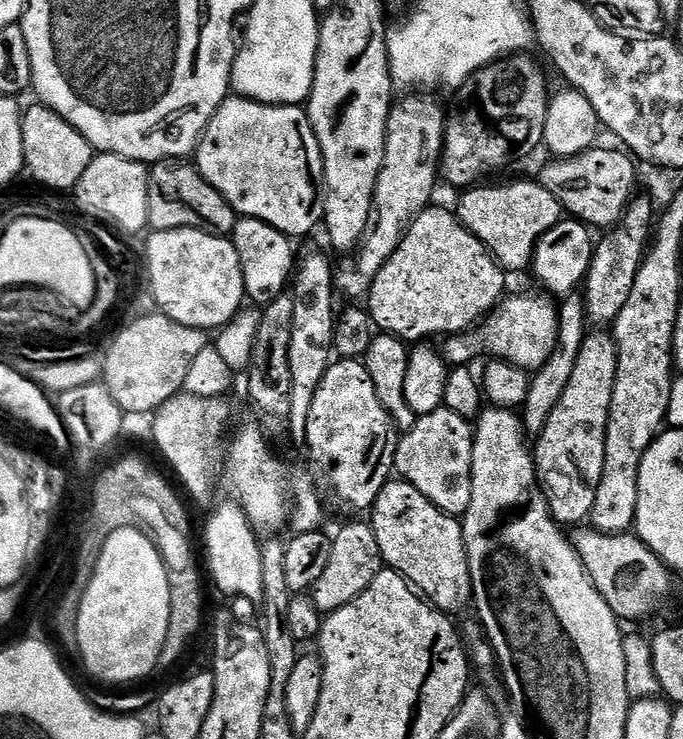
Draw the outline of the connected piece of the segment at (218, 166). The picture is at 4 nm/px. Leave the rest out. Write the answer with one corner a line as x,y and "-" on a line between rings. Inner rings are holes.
229,95
201,136
194,164
241,217
266,222
289,238
308,236
321,227
326,199
324,159
303,107
260,104

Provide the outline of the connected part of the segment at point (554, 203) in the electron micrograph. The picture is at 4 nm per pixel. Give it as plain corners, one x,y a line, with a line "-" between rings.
520,180
517,184
504,184
501,188
488,188
492,186
477,186
465,191
460,200
458,215
460,223
467,232
472,232
477,238
488,247
492,253
492,259
500,265
501,269
509,273
520,272
533,263
533,256
536,252
536,245
548,231
562,220
562,209
560,201
550,190
544,188
543,183
532,180

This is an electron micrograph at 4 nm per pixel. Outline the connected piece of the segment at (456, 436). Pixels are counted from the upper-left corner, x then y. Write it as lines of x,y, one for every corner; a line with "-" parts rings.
441,406
419,417
416,425
399,437
395,475
416,487
434,507
441,508
447,516
463,517
472,497
473,435
473,425
449,408

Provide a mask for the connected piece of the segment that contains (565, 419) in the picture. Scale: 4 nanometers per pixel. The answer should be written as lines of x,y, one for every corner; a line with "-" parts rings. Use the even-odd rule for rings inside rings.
589,335
580,347
578,362
574,362
574,374
550,414
547,424
534,444
537,481
545,488
548,508
555,522
563,527
572,526
591,517
594,506
594,494
601,482
602,470
605,469
606,426
609,422
610,402
614,394
616,377
616,342
615,339
603,340
600,336

